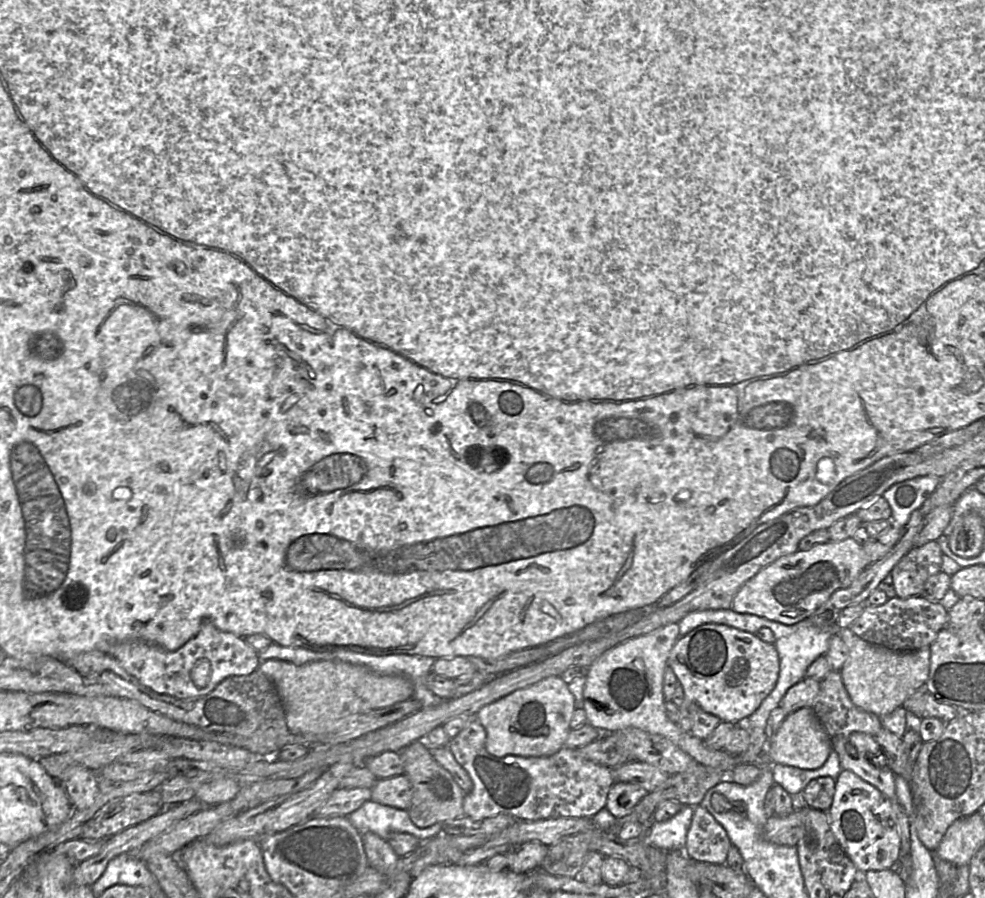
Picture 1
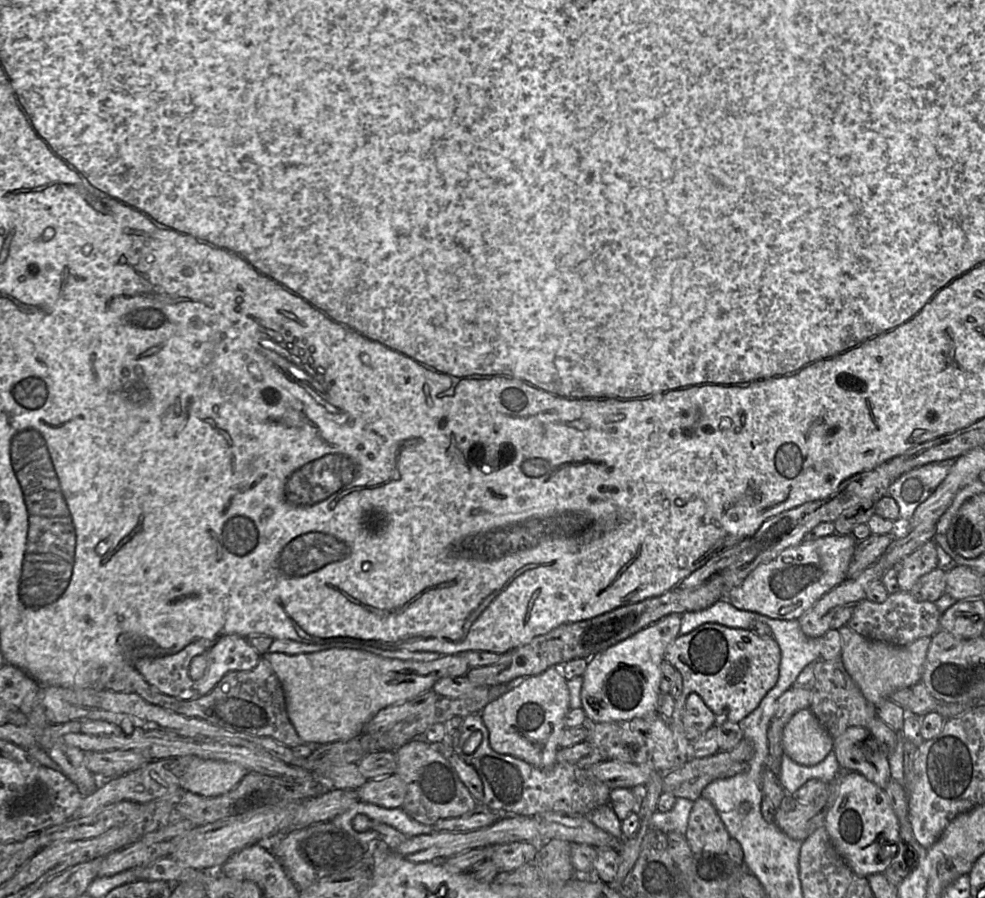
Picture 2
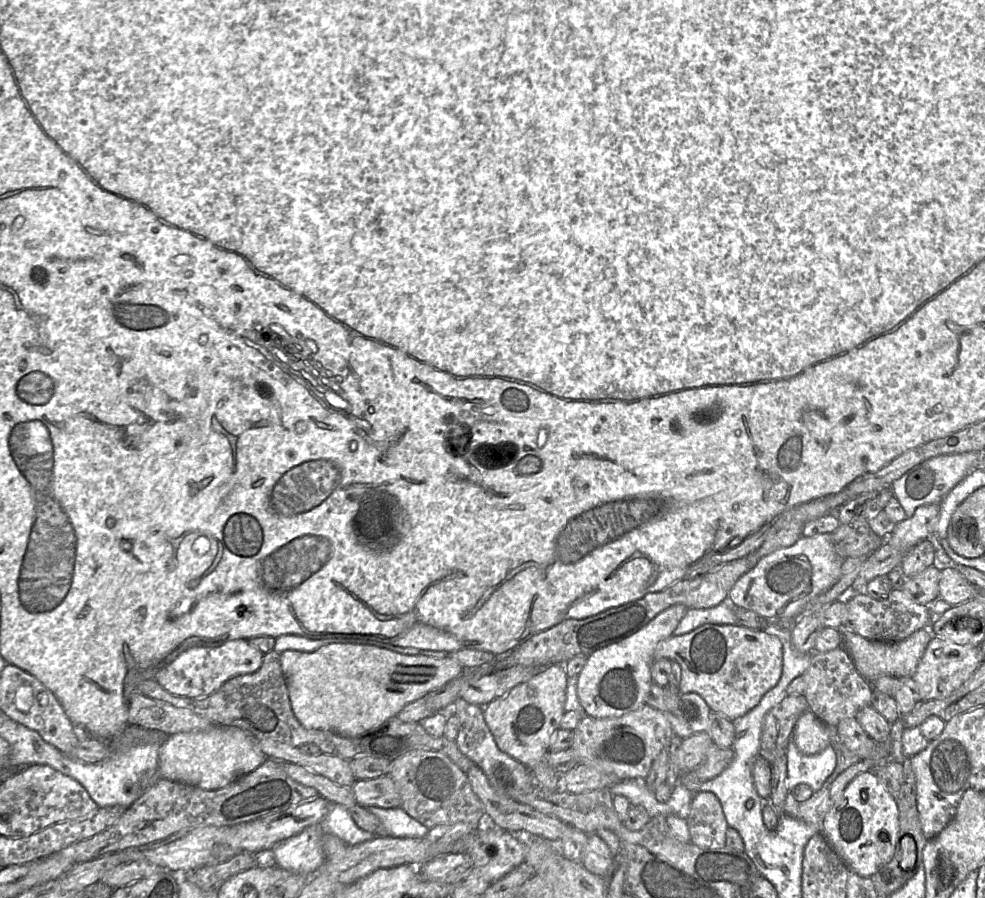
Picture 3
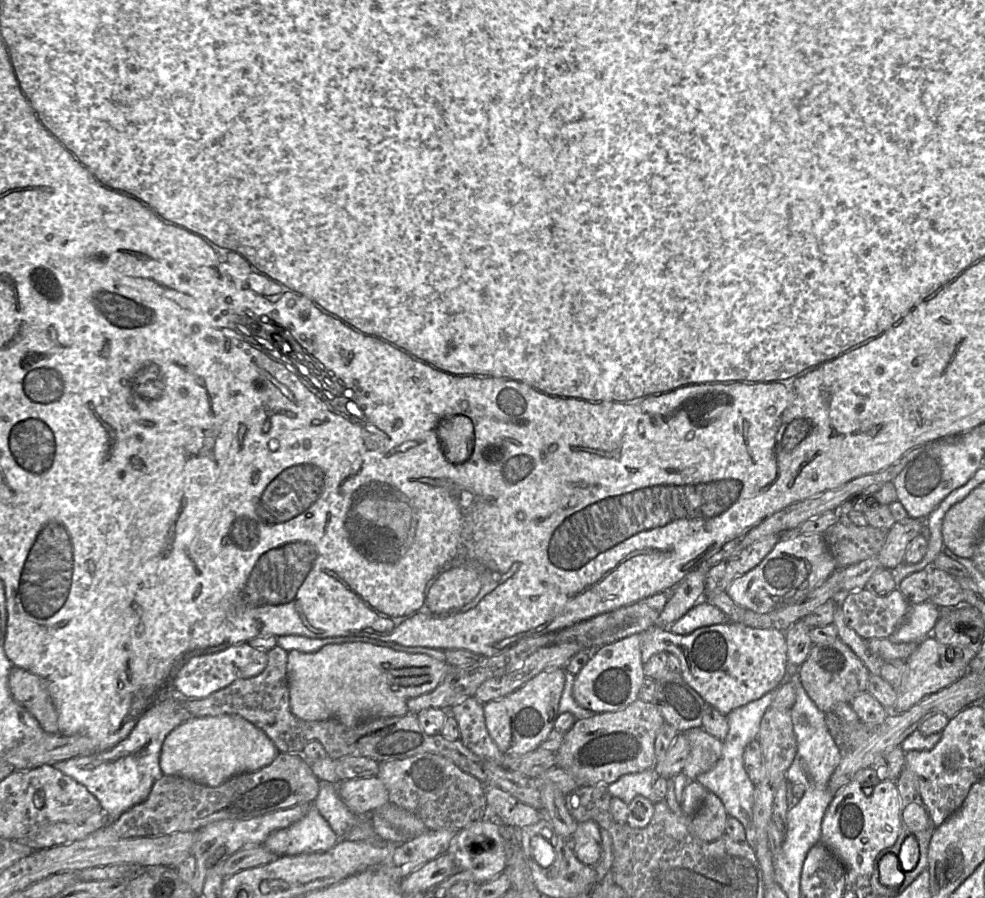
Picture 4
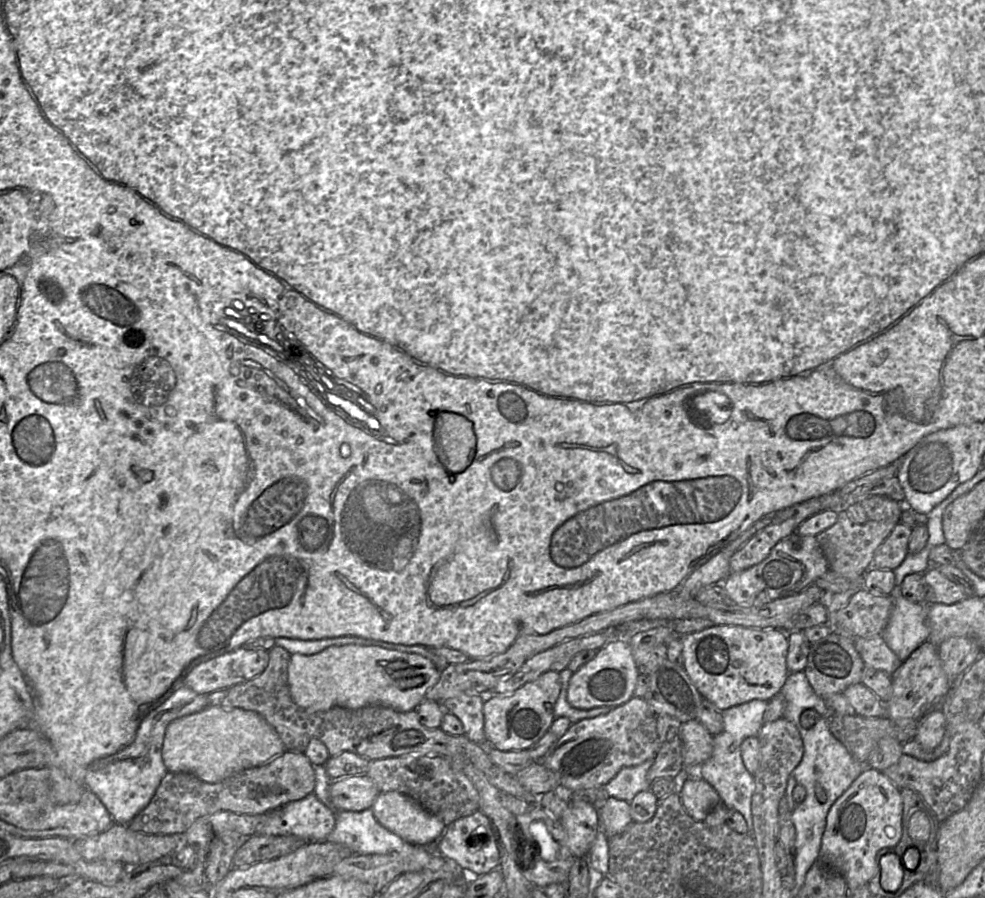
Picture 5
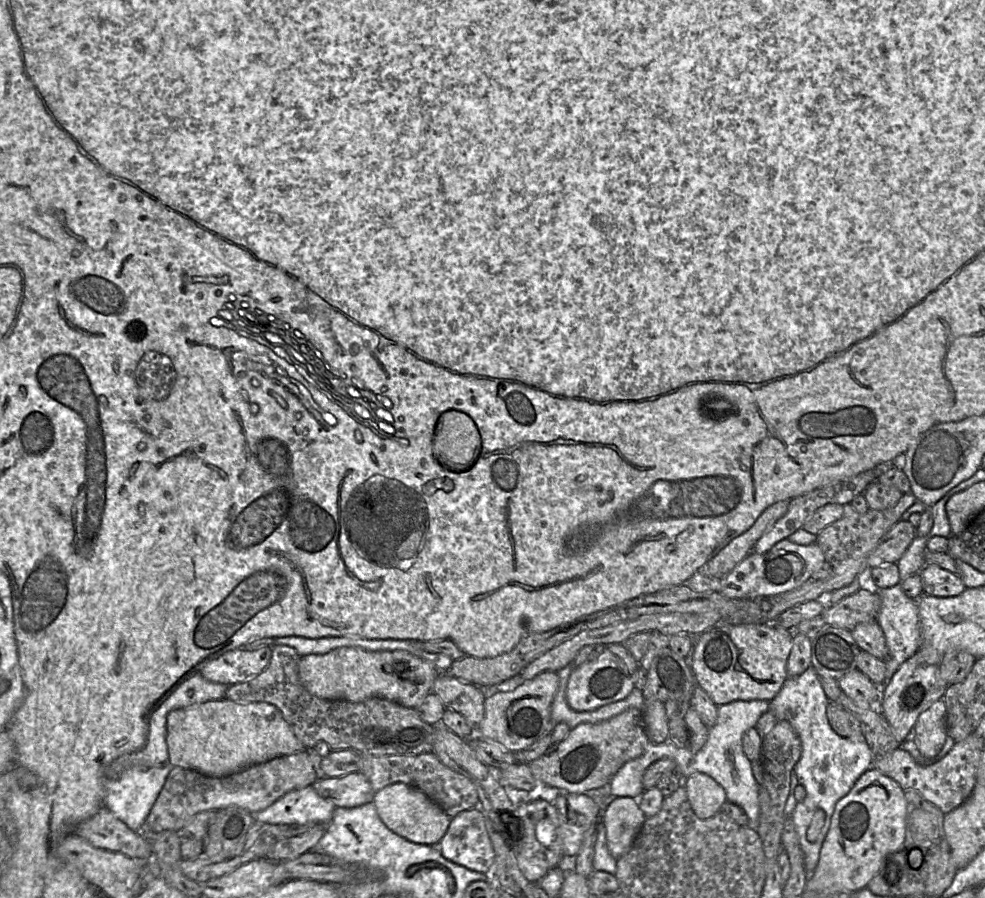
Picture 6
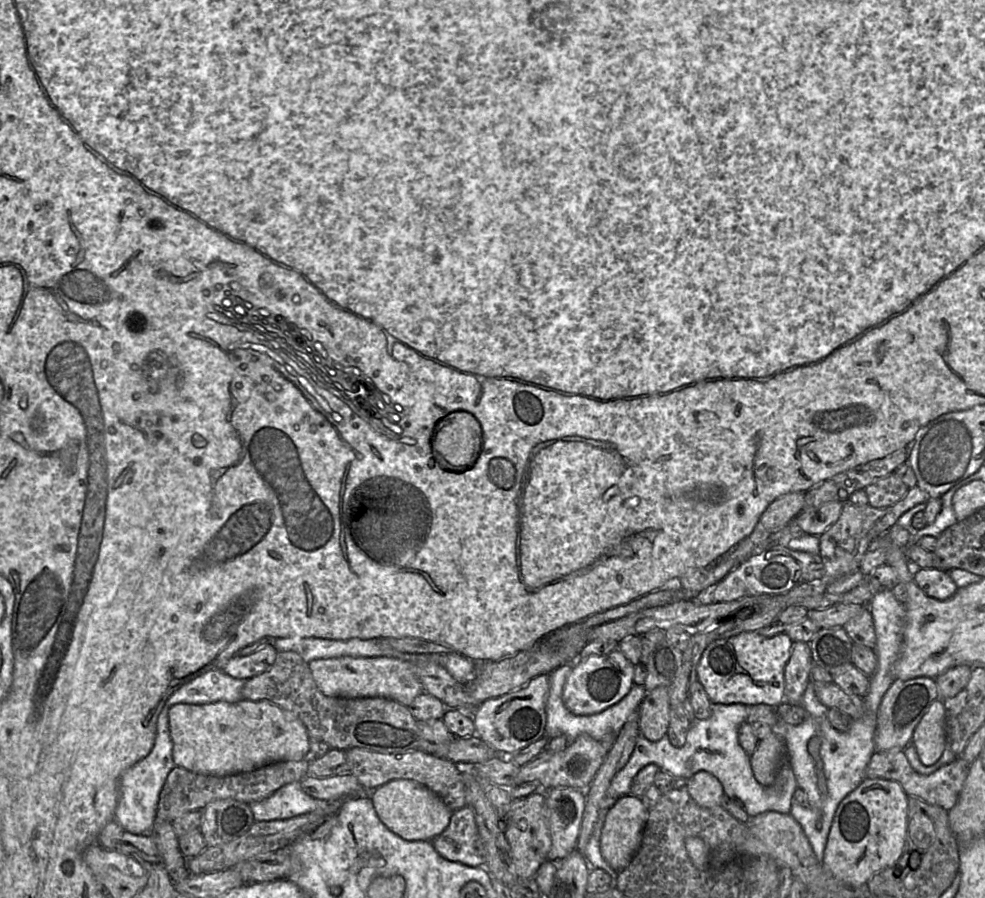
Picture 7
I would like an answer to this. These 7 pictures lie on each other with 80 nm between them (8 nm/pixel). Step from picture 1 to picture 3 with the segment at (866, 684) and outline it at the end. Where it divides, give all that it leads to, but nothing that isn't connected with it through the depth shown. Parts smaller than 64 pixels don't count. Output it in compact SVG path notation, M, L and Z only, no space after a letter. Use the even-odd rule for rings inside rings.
M844 627L839 630L842 634L842 646L849 653L857 671L869 682L873 682L882 676L912 677L932 639L929 628L918 630L898 642L871 641Z

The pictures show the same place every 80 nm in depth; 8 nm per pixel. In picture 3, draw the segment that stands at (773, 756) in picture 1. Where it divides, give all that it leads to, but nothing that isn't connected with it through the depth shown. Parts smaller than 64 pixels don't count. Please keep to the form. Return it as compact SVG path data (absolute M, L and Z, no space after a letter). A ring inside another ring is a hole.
M810 710L796 721L792 741L804 755L815 755L831 745L828 727Z

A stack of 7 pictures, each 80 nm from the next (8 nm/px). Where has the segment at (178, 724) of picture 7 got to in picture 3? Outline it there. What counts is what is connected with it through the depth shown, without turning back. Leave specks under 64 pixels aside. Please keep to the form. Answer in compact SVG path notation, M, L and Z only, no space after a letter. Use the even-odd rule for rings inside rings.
M215 725L203 731L167 736L160 747L158 768L160 777L204 790L217 790L254 771L266 759L258 739L251 733L237 727Z

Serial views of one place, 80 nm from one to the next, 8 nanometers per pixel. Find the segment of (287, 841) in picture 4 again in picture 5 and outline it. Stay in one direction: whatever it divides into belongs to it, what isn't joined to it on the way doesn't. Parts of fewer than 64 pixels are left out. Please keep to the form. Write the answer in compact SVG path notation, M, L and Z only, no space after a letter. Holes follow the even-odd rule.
M314 793L305 798L289 802L264 813L265 820L258 826L257 834L264 836L296 836L307 843L326 841L335 828L336 812L323 804Z

